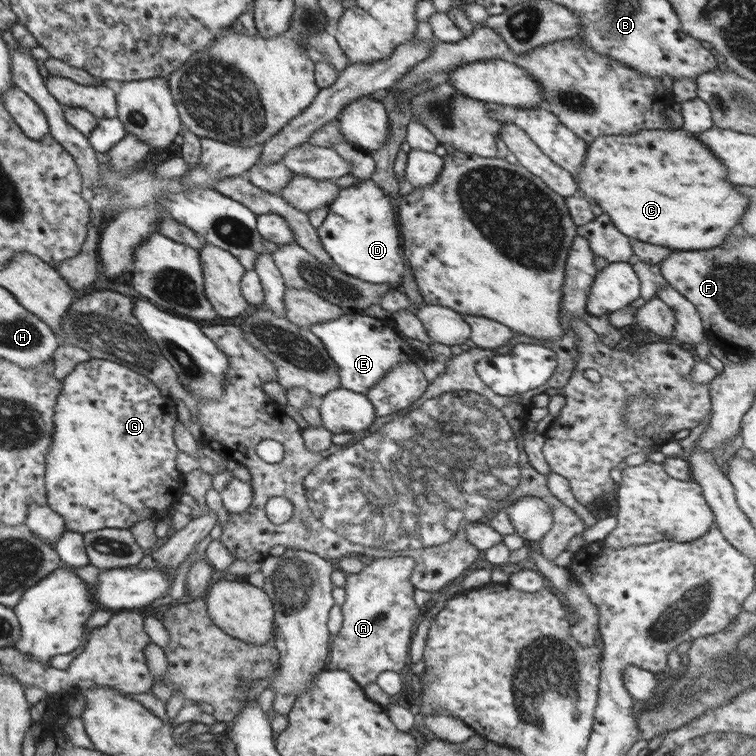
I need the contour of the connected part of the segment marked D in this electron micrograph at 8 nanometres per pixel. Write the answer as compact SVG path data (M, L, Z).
M368 178L360 183L341 189L338 197L332 201L325 220L317 228L320 243L326 249L326 253L332 257L335 266L338 266L342 272L364 282L371 282L377 285L386 284L402 290L405 264L399 254L398 222L396 222L392 200L390 200L390 196L387 193L384 193L375 184L374 180Z

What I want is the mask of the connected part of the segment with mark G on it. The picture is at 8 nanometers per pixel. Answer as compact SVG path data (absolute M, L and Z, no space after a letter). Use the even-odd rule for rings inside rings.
M108 359L79 363L62 381L64 398L60 398L60 414L56 414L60 430L55 430L56 450L48 462L52 498L47 498L47 504L62 516L66 529L82 535L102 528L130 529L146 518L167 514L185 493L184 475L176 469L179 449L173 435L179 417L175 402L146 376Z

